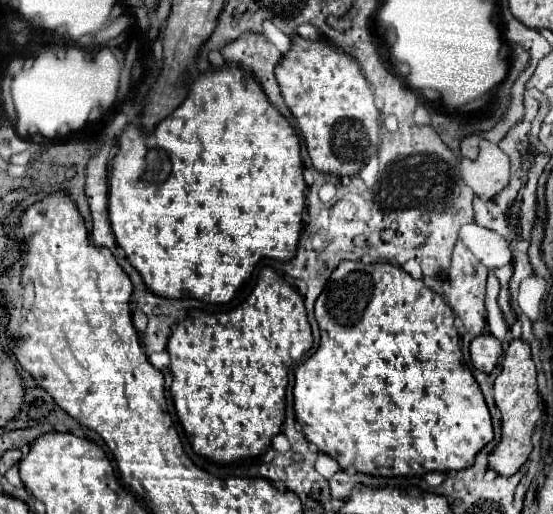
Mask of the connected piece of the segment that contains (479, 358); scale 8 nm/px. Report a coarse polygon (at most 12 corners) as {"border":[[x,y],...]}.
{"border":[[493,335],[471,341],[471,361],[483,373],[495,369],[501,341]]}

